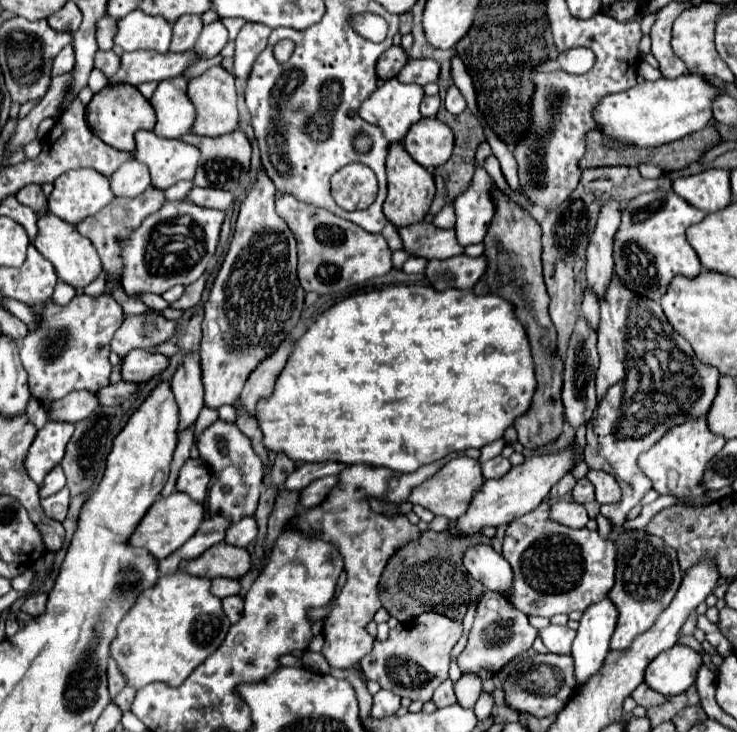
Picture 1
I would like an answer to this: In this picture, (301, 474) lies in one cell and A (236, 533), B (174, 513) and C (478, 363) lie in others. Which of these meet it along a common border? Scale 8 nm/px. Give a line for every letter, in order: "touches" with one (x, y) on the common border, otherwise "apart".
A: apart
B: apart
C: touches (325, 461)

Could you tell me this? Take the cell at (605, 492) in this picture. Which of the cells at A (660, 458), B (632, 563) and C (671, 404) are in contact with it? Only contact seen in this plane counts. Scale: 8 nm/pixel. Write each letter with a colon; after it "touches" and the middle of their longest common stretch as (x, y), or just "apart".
A: apart
B: apart
C: touches (616, 482)

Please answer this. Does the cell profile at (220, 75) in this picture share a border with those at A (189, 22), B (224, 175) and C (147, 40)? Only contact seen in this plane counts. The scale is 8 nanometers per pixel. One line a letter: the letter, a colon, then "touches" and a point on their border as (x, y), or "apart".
A: apart
B: touches (214, 136)
C: apart

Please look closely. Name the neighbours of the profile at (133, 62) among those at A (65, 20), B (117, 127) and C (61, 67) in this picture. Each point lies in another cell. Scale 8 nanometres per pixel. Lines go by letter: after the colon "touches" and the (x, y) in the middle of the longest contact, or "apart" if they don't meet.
A: apart
B: touches (122, 84)
C: apart

